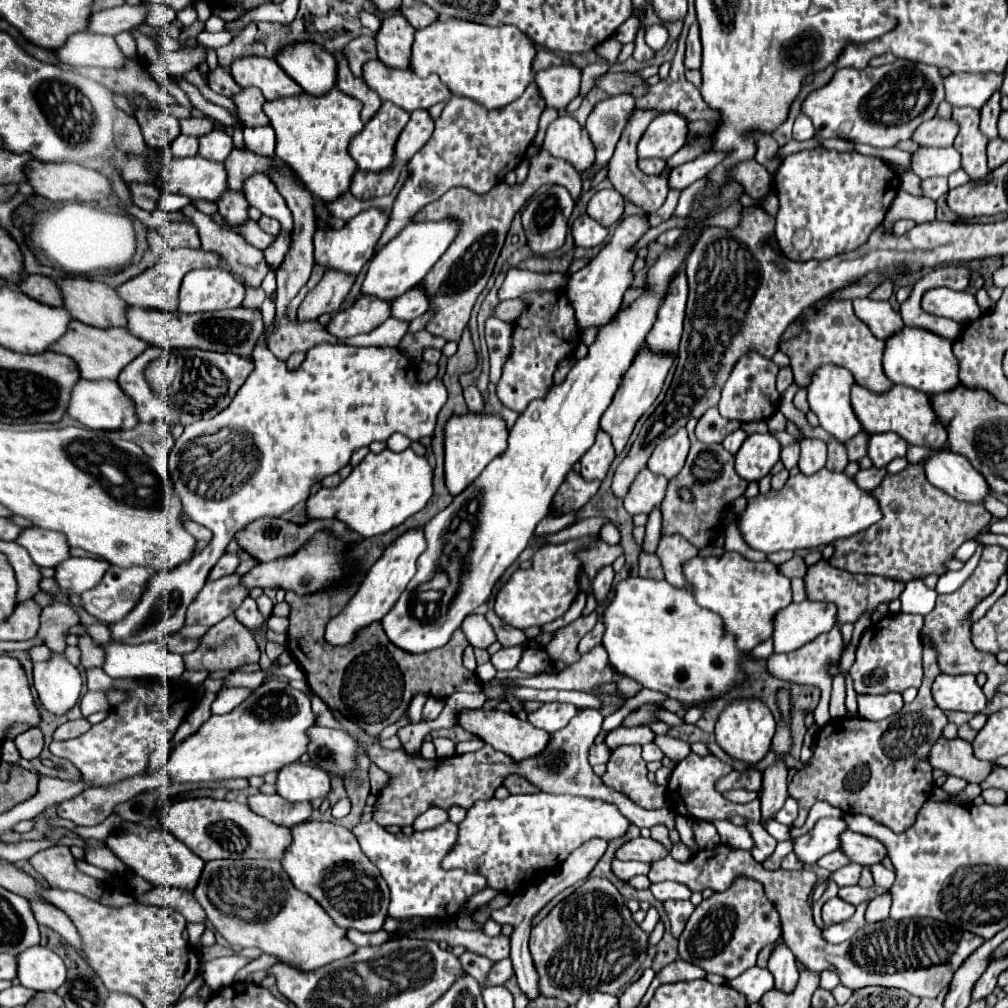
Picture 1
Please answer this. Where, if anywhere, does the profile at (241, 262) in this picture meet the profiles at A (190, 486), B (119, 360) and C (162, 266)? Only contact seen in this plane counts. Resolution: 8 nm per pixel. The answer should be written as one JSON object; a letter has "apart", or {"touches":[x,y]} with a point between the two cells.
{"A":{"touches":[265,276]},"B":"apart","C":{"touches":[215,252]}}

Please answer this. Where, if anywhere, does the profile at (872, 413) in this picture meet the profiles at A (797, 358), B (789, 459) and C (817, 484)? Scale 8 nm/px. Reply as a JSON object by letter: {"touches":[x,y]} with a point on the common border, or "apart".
{"A":{"touches":[872,390]},"B":"apart","C":"apart"}

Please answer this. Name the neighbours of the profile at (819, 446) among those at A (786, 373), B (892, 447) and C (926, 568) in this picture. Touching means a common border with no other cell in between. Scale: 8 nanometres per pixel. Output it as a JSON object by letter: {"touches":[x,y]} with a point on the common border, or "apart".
{"A":"apart","B":"apart","C":"apart"}

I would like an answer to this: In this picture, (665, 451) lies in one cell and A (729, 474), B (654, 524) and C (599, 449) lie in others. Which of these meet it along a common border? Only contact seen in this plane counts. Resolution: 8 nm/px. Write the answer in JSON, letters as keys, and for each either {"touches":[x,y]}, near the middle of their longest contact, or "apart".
{"A":{"touches":[687,453]},"B":"apart","C":"apart"}

